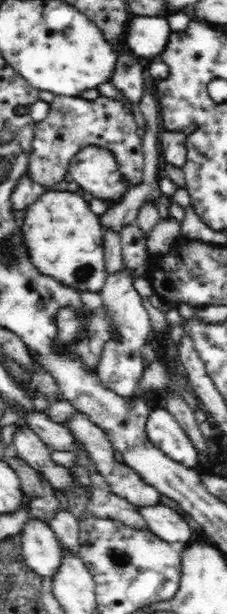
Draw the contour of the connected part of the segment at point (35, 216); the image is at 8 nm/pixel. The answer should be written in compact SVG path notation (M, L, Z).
M51 189L26 207L26 245L33 264L77 291L102 291L109 271L105 266L104 226L82 191Z

